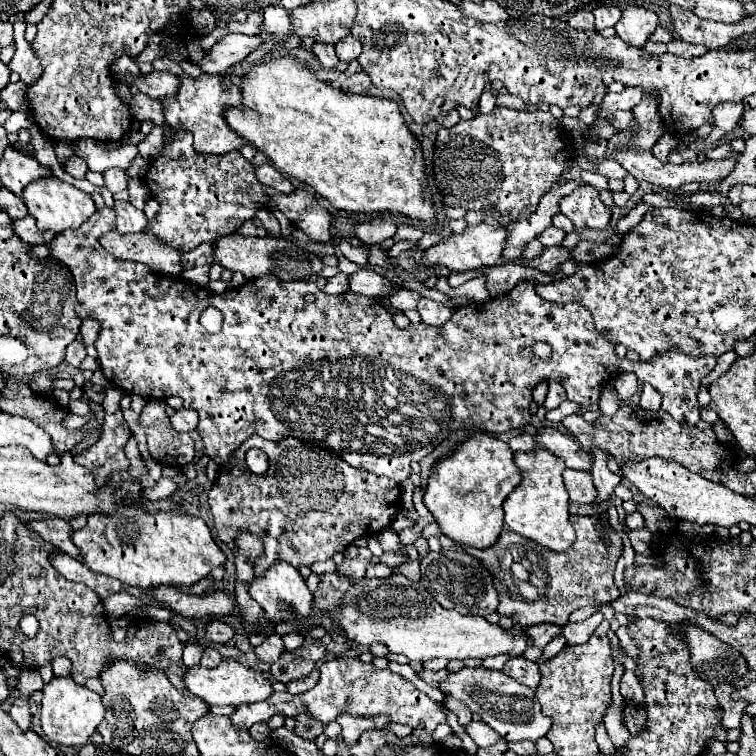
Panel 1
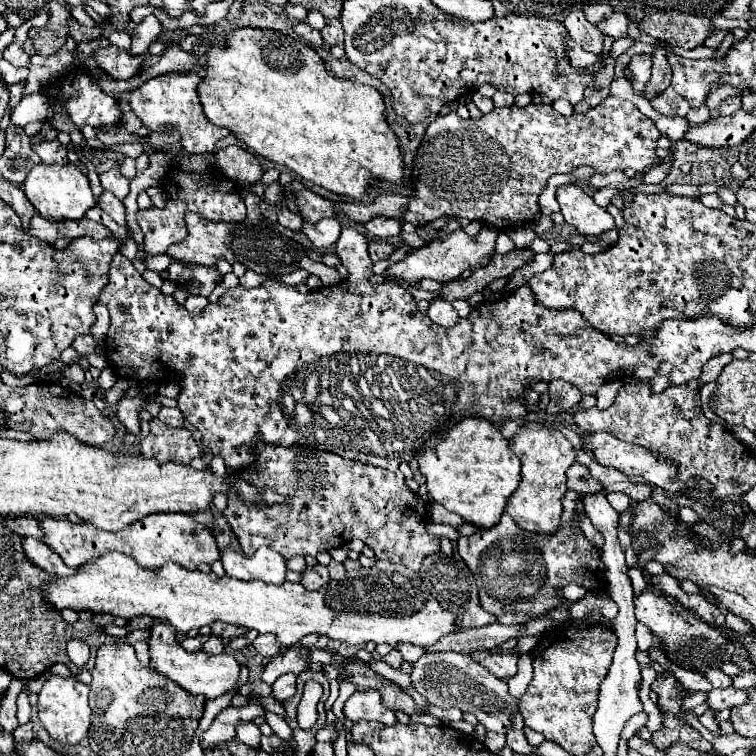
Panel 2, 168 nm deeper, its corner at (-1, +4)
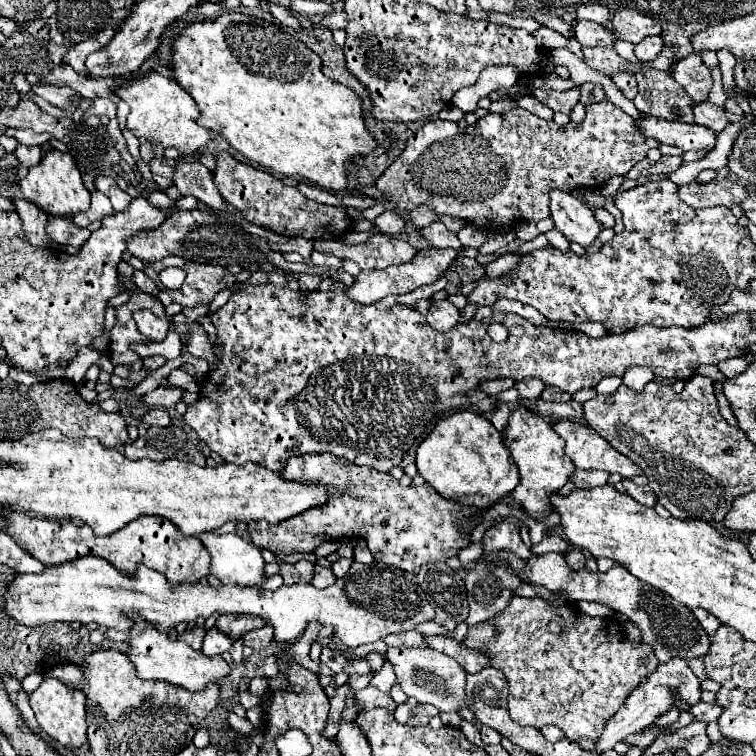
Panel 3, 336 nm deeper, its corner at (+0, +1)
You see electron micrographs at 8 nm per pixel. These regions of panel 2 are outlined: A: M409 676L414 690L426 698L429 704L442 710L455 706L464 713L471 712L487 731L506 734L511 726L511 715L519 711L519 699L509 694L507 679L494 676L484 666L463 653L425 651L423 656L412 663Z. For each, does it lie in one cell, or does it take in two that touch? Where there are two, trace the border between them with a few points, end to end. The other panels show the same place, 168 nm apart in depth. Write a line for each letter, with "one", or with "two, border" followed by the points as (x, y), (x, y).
A: one

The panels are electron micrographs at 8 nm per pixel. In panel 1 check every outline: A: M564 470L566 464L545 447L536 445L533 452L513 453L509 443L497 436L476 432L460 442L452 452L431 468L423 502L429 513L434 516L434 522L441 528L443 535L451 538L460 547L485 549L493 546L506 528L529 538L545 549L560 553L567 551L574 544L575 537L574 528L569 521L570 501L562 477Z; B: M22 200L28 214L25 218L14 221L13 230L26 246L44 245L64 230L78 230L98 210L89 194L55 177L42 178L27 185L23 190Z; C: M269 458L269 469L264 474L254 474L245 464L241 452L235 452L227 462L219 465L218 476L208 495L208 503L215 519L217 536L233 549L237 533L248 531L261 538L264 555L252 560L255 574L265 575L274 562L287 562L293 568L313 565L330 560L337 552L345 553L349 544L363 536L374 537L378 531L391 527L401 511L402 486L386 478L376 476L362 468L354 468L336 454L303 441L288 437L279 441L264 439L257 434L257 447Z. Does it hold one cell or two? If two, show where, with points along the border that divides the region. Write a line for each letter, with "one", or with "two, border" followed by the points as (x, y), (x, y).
A: two, border (515, 453), (513, 460), (521, 478), (501, 505), (503, 525), (505, 527)
B: two, border (28, 214), (35, 220), (38, 228), (41, 230), (51, 230), (54, 235)
C: one

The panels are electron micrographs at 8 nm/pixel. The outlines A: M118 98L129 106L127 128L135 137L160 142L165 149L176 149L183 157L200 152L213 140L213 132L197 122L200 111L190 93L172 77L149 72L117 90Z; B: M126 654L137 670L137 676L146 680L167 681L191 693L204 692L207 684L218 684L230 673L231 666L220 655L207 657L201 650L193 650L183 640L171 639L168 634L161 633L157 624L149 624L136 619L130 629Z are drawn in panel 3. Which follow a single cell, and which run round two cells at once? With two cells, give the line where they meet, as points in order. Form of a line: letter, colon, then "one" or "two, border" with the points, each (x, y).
A: one
B: one

